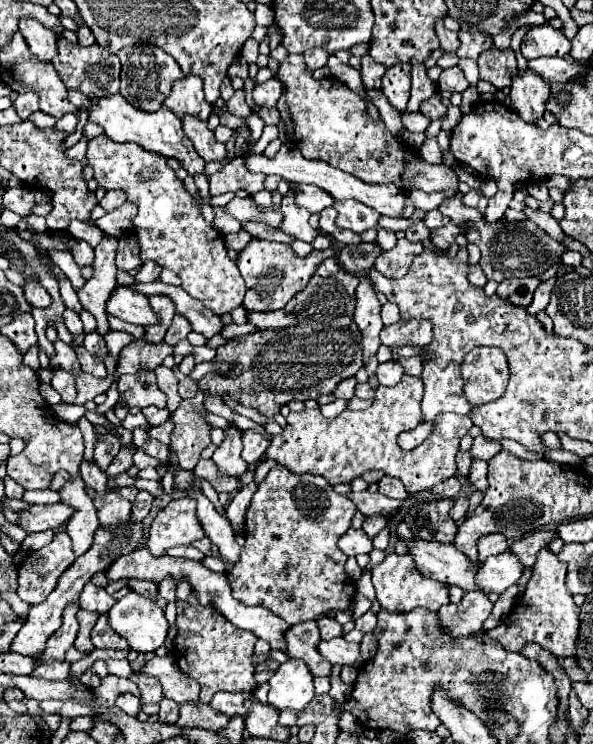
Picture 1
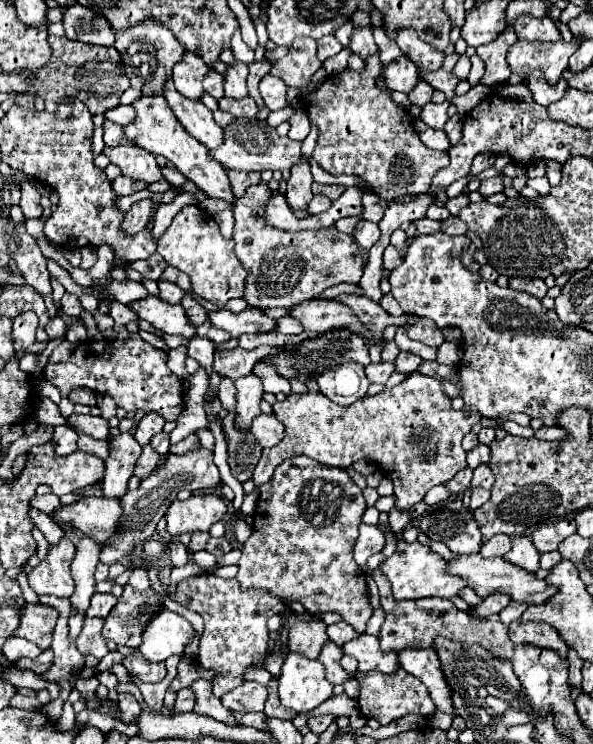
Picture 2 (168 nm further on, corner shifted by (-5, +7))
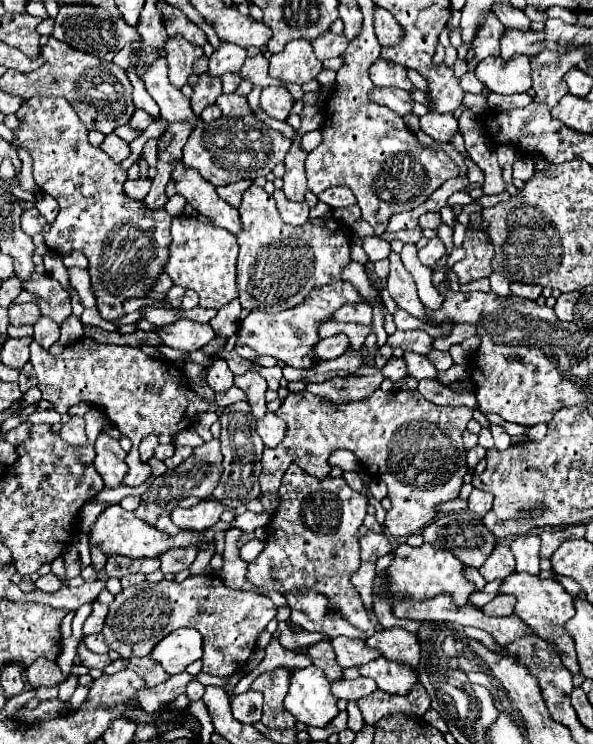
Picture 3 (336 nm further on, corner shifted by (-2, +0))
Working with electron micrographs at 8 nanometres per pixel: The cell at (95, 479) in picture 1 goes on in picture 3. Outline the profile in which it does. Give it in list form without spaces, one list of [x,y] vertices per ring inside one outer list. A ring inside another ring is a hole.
[[[71,416],[71,420],[63,424],[59,434],[65,442],[73,446],[81,446],[81,442],[85,442],[85,420],[81,416]]]

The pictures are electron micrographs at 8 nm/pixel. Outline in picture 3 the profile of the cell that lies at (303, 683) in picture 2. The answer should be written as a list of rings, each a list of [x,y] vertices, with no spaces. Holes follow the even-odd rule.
[[[317,666],[293,670],[285,708],[301,724],[319,728],[327,726],[339,714],[337,698],[331,694],[331,682]]]

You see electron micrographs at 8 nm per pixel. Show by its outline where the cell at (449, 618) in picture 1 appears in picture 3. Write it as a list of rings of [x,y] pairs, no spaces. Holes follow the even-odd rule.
[[[499,594],[495,600],[491,600],[489,604],[483,606],[485,614],[489,616],[511,616],[513,608],[515,608],[515,598],[509,594]]]

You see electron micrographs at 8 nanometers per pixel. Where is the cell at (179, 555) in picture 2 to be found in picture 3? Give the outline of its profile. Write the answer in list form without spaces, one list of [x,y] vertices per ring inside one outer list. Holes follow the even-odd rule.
[[[163,512],[161,514],[161,518],[157,518],[157,530],[161,530],[161,532],[165,532],[165,534],[169,534],[169,536],[173,536],[173,534],[177,534],[179,532],[179,528],[171,522],[171,518],[169,518],[169,514],[167,512]]]

